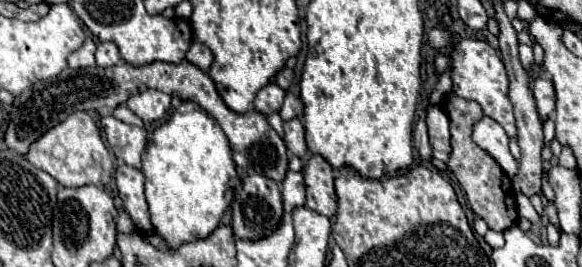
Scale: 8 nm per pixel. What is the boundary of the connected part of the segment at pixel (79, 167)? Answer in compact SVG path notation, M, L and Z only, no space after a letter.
M86 111L72 113L66 121L58 123L56 127L40 135L30 145L26 159L34 167L50 173L64 187L82 187L88 183L104 187L106 183L110 183L110 177L112 177L110 153L100 137L100 129L96 127L96 123L92 121L92 117Z

